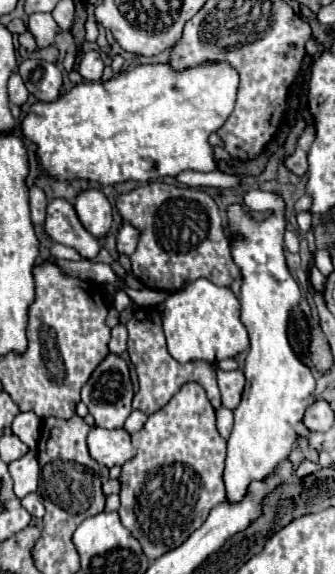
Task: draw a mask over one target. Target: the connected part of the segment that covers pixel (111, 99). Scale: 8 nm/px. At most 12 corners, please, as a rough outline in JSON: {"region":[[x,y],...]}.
{"region":[[228,61],[138,65],[34,103],[56,179],[216,171]]}

